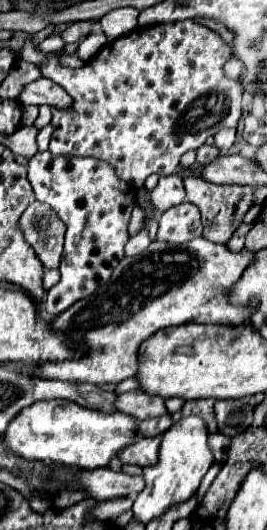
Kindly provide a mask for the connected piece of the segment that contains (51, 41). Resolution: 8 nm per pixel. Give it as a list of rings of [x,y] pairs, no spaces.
[[[49,36],[49,38],[45,38],[41,44],[37,44],[37,50],[43,52],[43,54],[51,54],[51,52],[61,50],[63,46],[65,46],[65,44],[63,44],[61,36]]]

